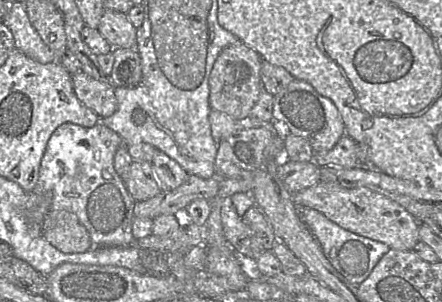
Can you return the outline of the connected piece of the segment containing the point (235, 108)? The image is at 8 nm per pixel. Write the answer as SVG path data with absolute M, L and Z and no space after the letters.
M242 42L224 48L217 57L209 76L211 110L224 112L237 120L249 116L261 93L261 56Z

